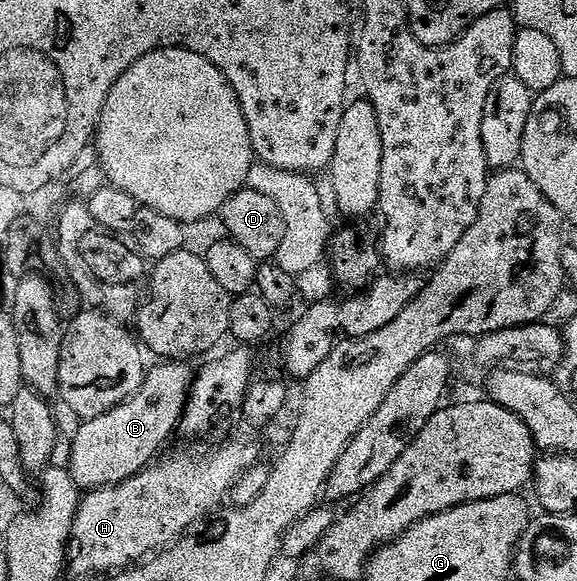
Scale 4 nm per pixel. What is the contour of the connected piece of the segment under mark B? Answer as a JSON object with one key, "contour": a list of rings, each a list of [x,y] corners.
{"contour":[[[161,362],[158,368],[150,367],[145,374],[145,382],[134,396],[127,398],[119,406],[107,410],[99,418],[78,423],[77,433],[73,436],[73,449],[69,452],[67,467],[71,478],[75,478],[77,487],[82,490],[107,488],[111,484],[118,484],[158,459],[161,447],[172,438],[181,427],[181,415],[185,413],[185,403],[193,385],[194,369],[185,362]]]}

